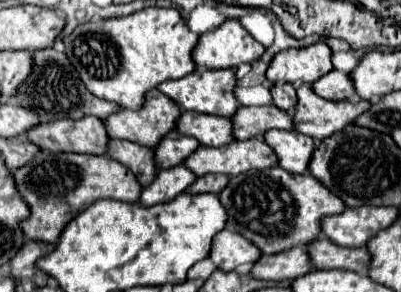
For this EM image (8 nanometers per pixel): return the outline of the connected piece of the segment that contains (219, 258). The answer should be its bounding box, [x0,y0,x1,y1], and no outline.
[210,231,262,271]

